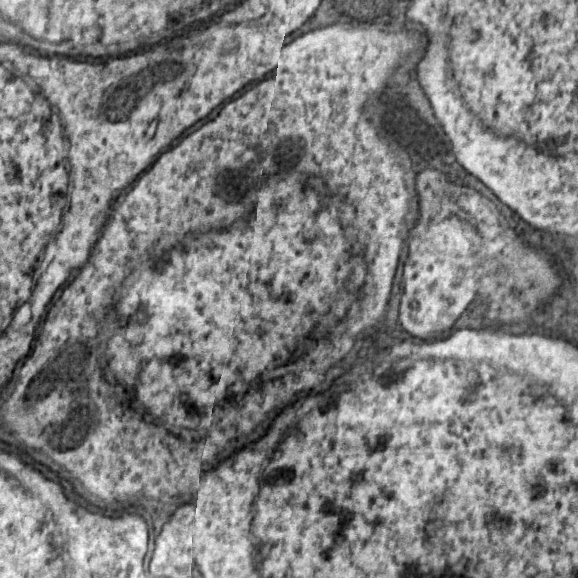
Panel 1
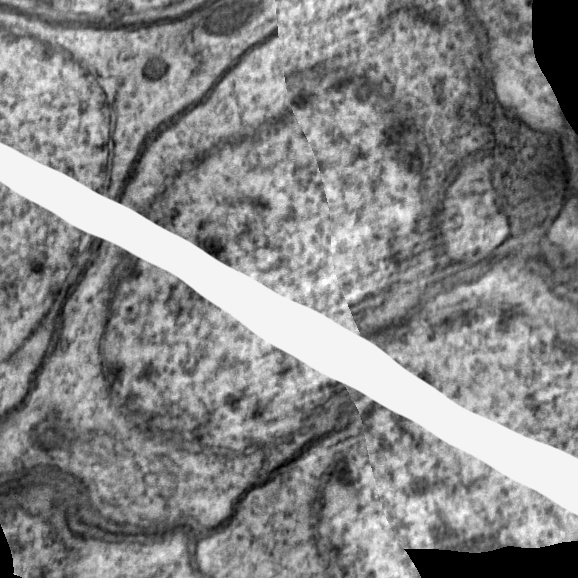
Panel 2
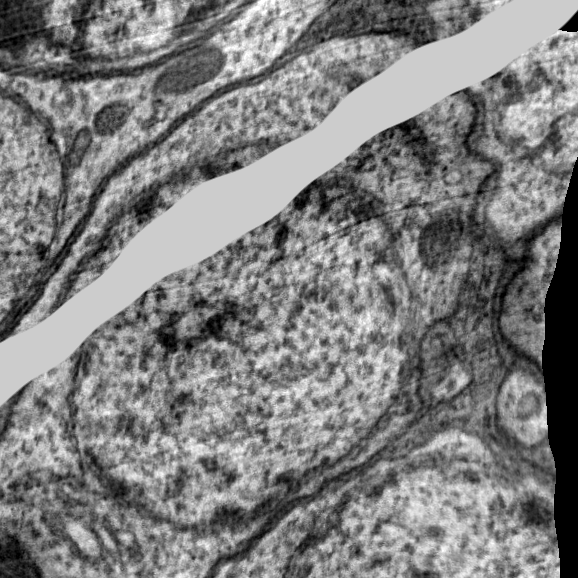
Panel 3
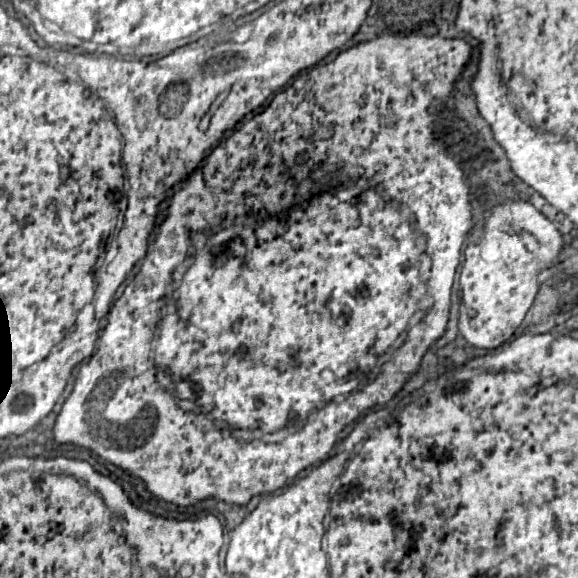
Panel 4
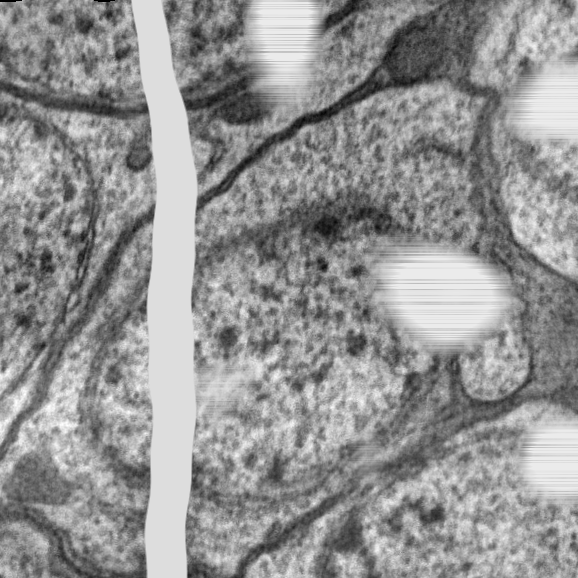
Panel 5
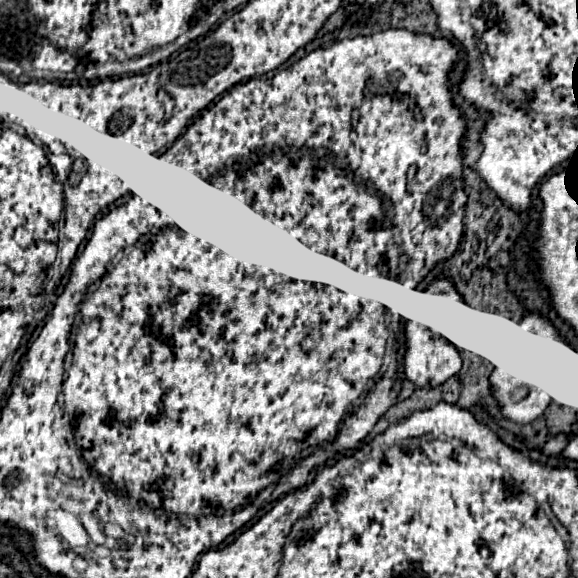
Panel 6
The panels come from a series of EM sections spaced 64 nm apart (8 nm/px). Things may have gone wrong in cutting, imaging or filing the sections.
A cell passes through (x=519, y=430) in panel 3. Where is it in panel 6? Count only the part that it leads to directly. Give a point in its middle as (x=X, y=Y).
(x=521, y=396)

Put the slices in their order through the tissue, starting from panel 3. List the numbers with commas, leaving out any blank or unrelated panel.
3, 6, 2, 5, 4, 1

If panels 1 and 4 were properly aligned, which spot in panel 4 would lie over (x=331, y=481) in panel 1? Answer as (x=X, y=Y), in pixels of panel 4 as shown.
(x=399, y=495)

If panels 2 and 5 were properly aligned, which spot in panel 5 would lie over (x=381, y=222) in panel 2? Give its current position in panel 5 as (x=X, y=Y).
(x=398, y=358)

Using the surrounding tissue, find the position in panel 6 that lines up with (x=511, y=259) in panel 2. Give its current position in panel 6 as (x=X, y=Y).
(x=463, y=390)

